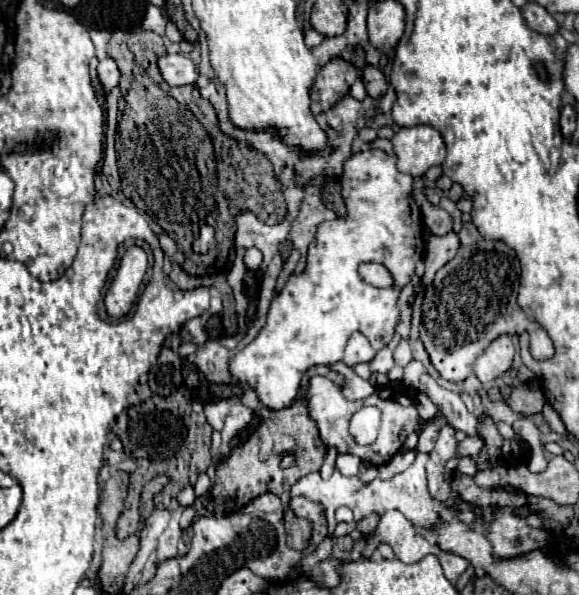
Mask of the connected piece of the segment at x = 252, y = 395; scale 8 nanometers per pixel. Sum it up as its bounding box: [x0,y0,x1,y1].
[240,388,263,411]

